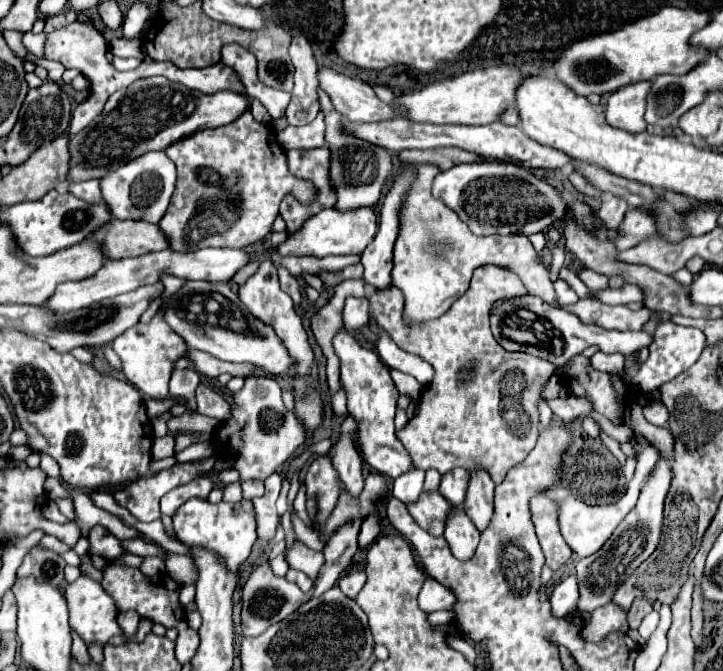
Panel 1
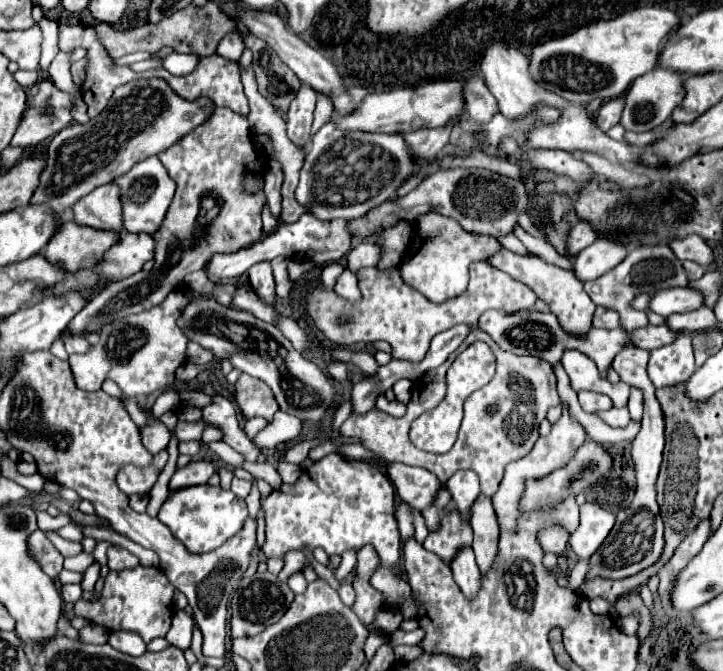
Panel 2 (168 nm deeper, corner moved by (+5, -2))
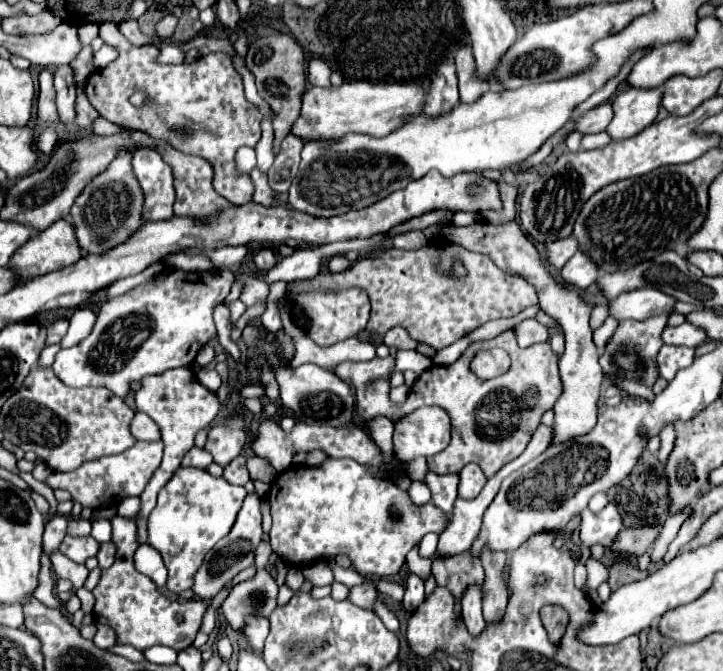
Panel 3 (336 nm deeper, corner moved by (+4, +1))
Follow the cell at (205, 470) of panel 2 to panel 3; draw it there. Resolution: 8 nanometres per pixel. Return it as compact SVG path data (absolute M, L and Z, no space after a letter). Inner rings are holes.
M196 445L192 451L186 453L186 457L182 461L184 467L200 467L200 469L206 469L210 463L212 463L212 455L206 449L200 449Z

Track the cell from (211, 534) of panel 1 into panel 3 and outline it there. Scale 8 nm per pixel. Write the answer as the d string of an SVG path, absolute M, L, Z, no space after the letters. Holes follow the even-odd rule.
M178 467L168 485L158 493L158 505L148 517L148 545L160 551L168 569L166 587L180 595L192 587L192 577L200 569L204 555L230 533L246 497L246 489L212 477L206 469Z

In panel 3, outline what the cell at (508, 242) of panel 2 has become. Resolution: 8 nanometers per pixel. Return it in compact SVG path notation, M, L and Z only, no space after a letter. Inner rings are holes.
M463 211L456 212L451 220L456 226L466 226L471 225L472 223L480 223L482 221L483 219L479 214Z

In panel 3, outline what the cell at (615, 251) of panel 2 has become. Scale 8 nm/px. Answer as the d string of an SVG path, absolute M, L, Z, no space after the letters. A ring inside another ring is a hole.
M576 253L574 257L570 257L570 261L562 267L560 271L564 285L572 285L576 289L586 289L588 285L592 285L596 281L598 269L596 265L584 255L584 253Z

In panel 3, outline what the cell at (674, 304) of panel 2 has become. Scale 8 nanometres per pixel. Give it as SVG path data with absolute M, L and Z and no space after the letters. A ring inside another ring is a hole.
M634 289L628 293L620 293L620 297L612 299L608 303L608 313L616 321L622 321L622 319L642 321L652 315L668 313L674 301L676 299L664 293L658 293L656 289Z

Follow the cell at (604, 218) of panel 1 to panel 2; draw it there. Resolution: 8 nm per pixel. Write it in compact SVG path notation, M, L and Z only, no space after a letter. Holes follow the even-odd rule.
M577 220L571 224L571 234L569 234L569 242L567 242L567 252L569 256L575 256L577 252L581 252L583 248L591 246L597 240L591 224L585 224L583 220Z

